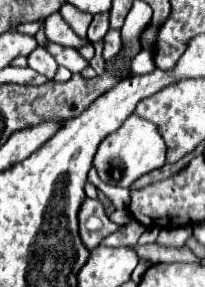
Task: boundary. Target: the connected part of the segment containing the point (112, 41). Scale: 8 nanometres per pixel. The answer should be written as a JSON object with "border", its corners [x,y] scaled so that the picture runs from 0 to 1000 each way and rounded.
{"border":[[[537,98],[507,129],[502,206],[541,206],[580,178],[590,178],[590,115]]]}

